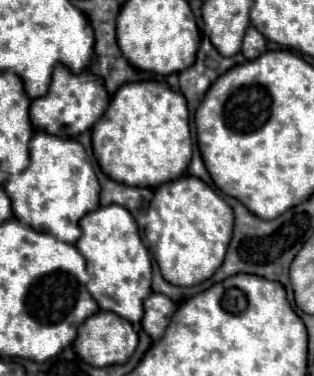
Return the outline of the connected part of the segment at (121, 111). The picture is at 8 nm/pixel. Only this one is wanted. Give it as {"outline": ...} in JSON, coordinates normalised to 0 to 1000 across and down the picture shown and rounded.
{"outline":[[[449,215],[392,226],[354,263],[334,306],[290,343],[296,412],[341,471],[411,497],[500,497],[589,465],[608,428],[608,348],[596,269],[532,221]]]}

